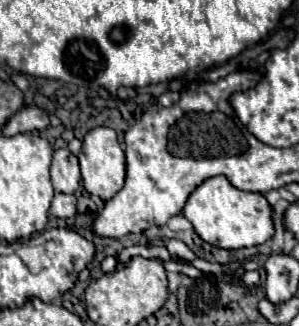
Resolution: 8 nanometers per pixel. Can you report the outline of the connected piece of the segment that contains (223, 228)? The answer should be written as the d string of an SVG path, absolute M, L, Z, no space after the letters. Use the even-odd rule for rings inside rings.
M215 176L205 180L187 200L183 208L183 216L193 224L195 232L209 244L237 250L237 248L251 248L267 242L273 230L271 206L259 192L245 192L235 188L225 176Z

